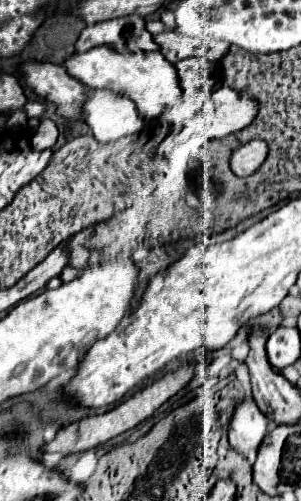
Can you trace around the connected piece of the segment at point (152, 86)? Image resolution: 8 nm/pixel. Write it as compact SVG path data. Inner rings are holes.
M100 45L100 47L88 49L86 53L70 55L68 59L64 59L64 67L74 79L82 81L90 89L110 87L114 91L128 95L136 103L136 107L144 119L160 117L180 97L176 69L160 51L154 51L154 53L114 53L114 49Z

